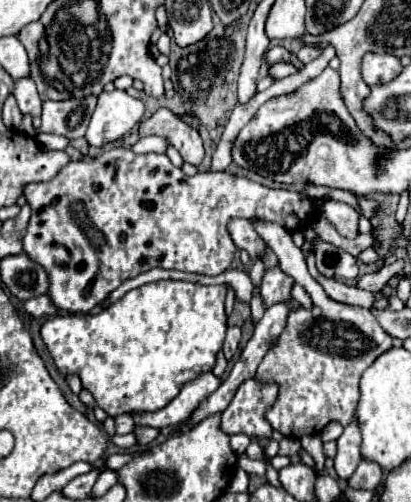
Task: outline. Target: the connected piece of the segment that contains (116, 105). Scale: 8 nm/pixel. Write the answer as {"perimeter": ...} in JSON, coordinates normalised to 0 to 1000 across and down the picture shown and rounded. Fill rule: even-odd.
{"perimeter":[[[251,183],[241,187],[241,203],[207,275],[221,291],[251,295],[255,287],[270,287],[319,263],[343,243],[348,223],[348,203],[319,195],[309,183]]]}

